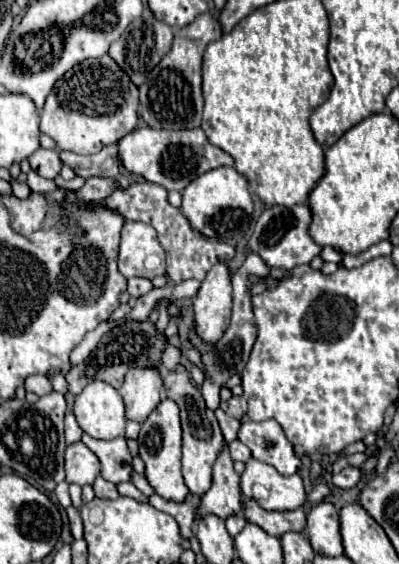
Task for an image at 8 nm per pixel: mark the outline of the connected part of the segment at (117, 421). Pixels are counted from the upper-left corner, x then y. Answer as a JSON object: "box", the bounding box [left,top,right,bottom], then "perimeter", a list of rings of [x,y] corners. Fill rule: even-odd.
{"box":[74,381,124,439],"perimeter":[[[92,381],[74,399],[74,415],[82,431],[94,439],[114,439],[124,435],[124,403],[118,391],[104,383]]]}

